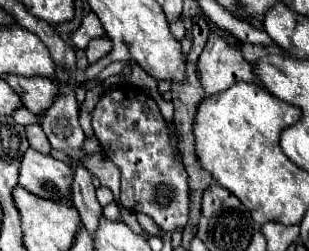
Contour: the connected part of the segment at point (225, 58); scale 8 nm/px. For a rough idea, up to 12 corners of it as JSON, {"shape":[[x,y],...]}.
{"shape":[[210,32],[198,60],[204,98],[252,82],[238,44]]}

